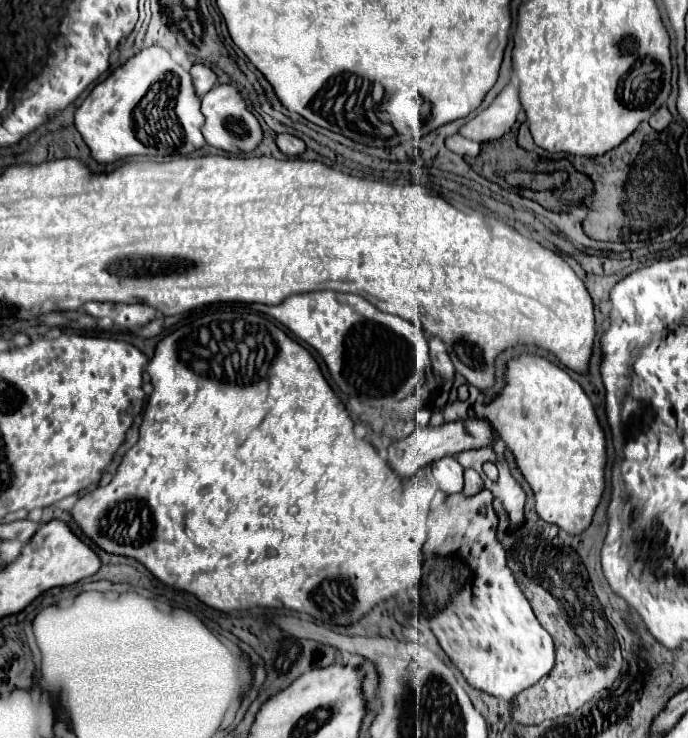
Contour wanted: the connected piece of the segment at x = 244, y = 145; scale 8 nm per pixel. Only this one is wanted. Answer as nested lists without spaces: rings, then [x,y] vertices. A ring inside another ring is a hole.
[[[215,85],[209,93],[205,93],[205,97],[201,99],[201,113],[205,115],[203,137],[211,147],[223,149],[227,153],[249,153],[263,139],[263,129],[257,117],[247,111],[241,93],[233,85]]]

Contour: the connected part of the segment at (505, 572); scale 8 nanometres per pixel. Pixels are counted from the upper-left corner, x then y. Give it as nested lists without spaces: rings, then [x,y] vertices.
[[[487,489],[471,497],[461,493],[457,495],[453,511],[455,515],[461,515],[463,529],[457,529],[457,525],[427,525],[425,553],[441,555],[467,551],[475,569],[471,585],[431,617],[431,631],[471,687],[513,703],[521,691],[535,685],[549,669],[553,669],[555,653],[553,639],[537,621],[529,601],[507,567],[505,549],[495,537],[497,515],[491,501],[493,495]]]

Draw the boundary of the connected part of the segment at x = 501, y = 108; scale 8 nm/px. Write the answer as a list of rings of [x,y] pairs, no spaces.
[[[511,81],[501,91],[501,95],[487,109],[483,109],[475,119],[471,119],[467,125],[463,125],[459,133],[463,137],[469,137],[479,143],[497,141],[505,133],[511,131],[511,127],[517,121],[519,111],[521,111],[519,85],[517,85],[517,81]]]

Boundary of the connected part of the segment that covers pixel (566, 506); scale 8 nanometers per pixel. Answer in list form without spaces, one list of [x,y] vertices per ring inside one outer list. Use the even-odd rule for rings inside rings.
[[[537,355],[511,359],[503,379],[503,389],[481,407],[479,417],[493,425],[515,455],[519,471],[533,489],[537,515],[565,533],[585,531],[605,489],[605,435],[589,397],[561,367]]]

